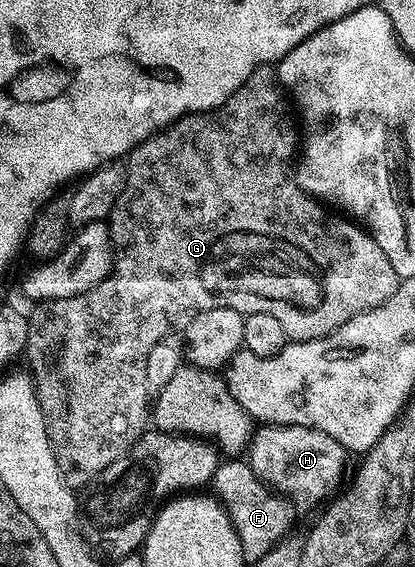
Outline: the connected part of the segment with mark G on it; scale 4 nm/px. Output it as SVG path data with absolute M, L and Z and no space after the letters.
M267 66L257 67L253 76L226 103L219 105L214 111L198 111L195 115L185 115L181 119L176 119L174 123L164 127L162 131L129 152L125 188L121 190L121 195L115 201L113 211L107 220L109 239L113 243L112 271L103 281L99 281L99 285L95 285L95 289L79 293L75 297L38 302L34 306L37 308L29 315L29 332L23 355L24 358L29 358L27 370L32 378L33 387L37 390L37 400L45 418L47 437L53 446L57 464L70 480L78 479L81 485L88 484L103 474L112 463L119 461L119 457L127 454L145 434L147 420L151 415L151 392L147 385L147 353L151 353L151 349L155 349L155 345L159 345L159 341L163 341L167 336L184 332L185 326L195 321L199 313L220 307L235 309L244 316L251 313L271 313L271 317L276 317L283 325L286 340L302 343L330 335L332 331L339 329L339 325L351 321L351 317L383 305L383 301L387 301L387 297L395 293L399 282L395 269L391 269L387 253L379 249L376 241L369 236L369 232L356 222L326 209L297 184L291 170L291 159L289 163L289 147L296 148L298 143L299 127L295 122L287 92L282 87L281 80L277 78L276 70L272 66Z

